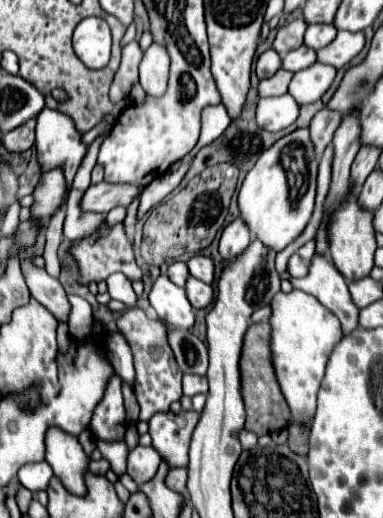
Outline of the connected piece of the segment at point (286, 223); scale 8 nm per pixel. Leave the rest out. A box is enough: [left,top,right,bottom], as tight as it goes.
[238,128,318,252]

